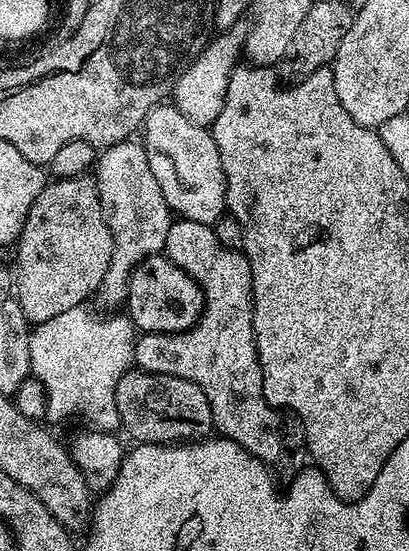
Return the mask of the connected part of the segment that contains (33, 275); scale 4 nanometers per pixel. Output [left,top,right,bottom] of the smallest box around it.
[16,174,114,325]

